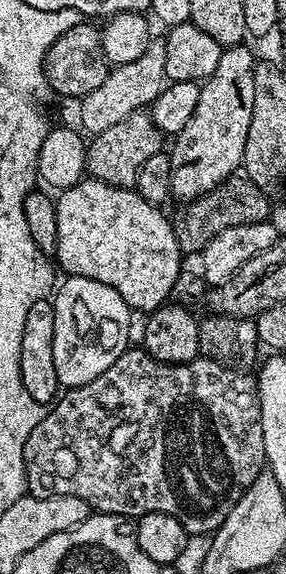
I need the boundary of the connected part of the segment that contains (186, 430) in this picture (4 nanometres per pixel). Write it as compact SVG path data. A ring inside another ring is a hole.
M129 349L101 373L81 387L67 388L51 404L50 410L34 425L30 437L26 437L24 450L24 472L28 482L27 494L45 499L51 495L73 495L86 501L93 512L105 515L123 515L125 517L139 517L146 513L170 513L188 530L189 536L211 536L226 521L230 509L238 505L244 496L244 490L262 473L266 462L264 458L262 422L259 413L259 393L256 391L257 376L252 373L235 371L226 365L218 365L218 361L198 357L189 363L163 363L143 349Z

